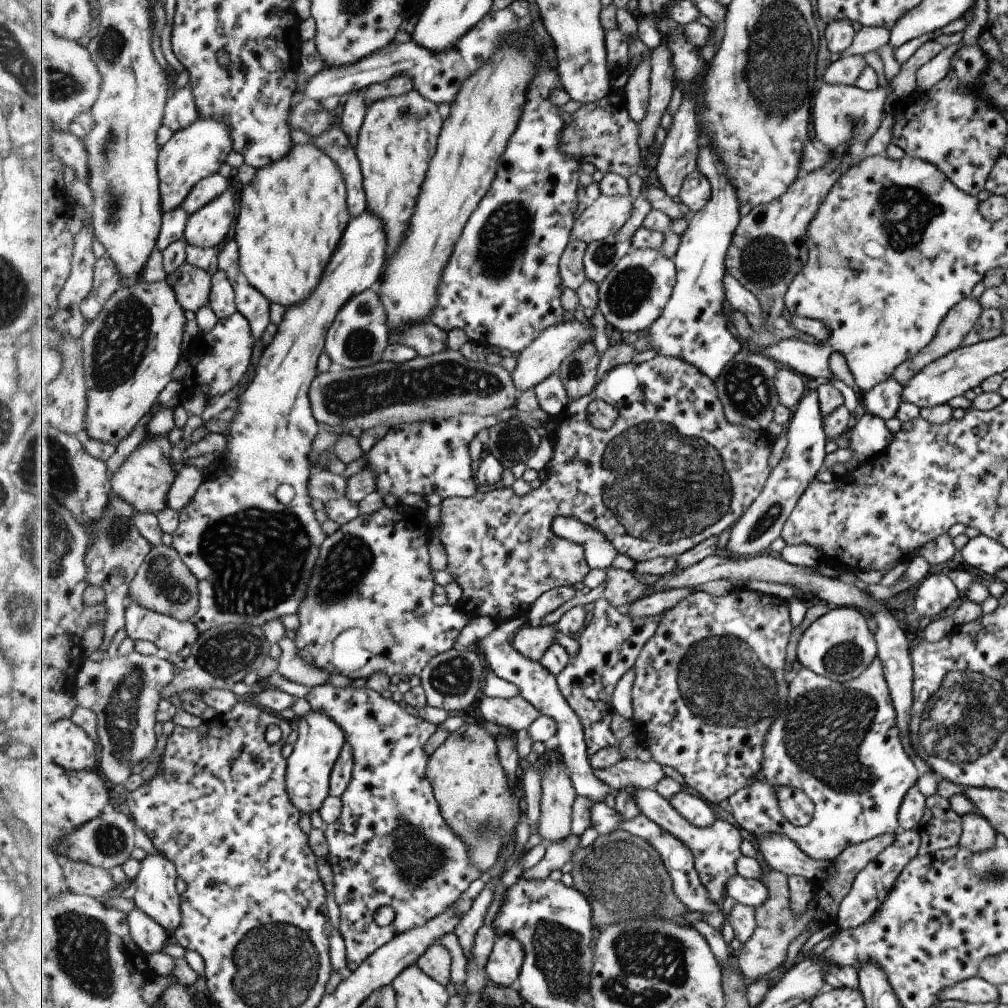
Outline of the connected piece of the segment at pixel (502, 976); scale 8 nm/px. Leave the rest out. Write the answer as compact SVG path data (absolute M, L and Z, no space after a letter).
M513 934L497 937L493 954L487 962L488 978L499 986L516 986L525 962L525 948Z

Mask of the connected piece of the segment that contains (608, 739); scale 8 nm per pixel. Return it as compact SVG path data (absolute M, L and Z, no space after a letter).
M604 596L594 602L592 618L578 636L581 644L579 654L572 657L569 666L556 676L561 694L581 719L589 756L618 744L611 730L612 714L616 712L614 690L619 680L634 668L644 645L659 630L661 620L663 614L641 618L625 616L620 608L613 606Z

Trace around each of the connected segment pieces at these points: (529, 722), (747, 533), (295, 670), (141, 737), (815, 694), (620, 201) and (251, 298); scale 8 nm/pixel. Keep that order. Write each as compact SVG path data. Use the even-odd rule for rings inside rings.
M522 695L510 699L486 696L476 703L472 716L482 723L495 723L516 733L523 728L531 728L541 712Z
M816 390L801 396L793 412L792 421L785 429L789 439L785 456L780 460L777 468L772 470L761 494L753 501L741 520L731 528L731 540L726 548L732 556L753 558L765 552L777 538L781 538L781 530L789 520L791 512L795 510L799 496L803 494L807 484L815 478L815 474L822 470L826 438L823 434L823 416L818 409Z
M283 638L279 642L281 655L278 659L277 671L285 679L303 684L305 686L314 687L324 685L331 674L315 664L309 664L301 654L299 648L295 646L295 641L291 638Z
M133 651L127 656L120 654L115 657L100 661L94 661L88 658L83 665L83 670L80 670L78 682L75 686L75 696L78 699L78 704L93 710L98 716L98 732L101 738L101 749L97 768L104 776L115 784L125 784L129 780L133 772L133 768L150 759L151 754L155 752L159 737L155 734L155 726L157 726L157 712L163 699L163 690L175 680L175 665L169 660L161 659L159 656L147 656Z
M877 656L857 678L844 683L823 678L801 666L799 674L790 677L789 702L767 734L763 770L747 788L735 793L729 804L738 824L755 837L769 834L790 836L793 842L797 842L799 850L809 858L833 861L847 846L861 844L885 833L895 834L898 831L896 816L899 805L918 776L915 766L901 746L895 711L883 676L881 660ZM777 786L803 791L815 802L815 818L802 827L789 822L781 810L775 790Z
M599 195L575 221L571 238L589 244L617 234L633 212L631 196Z
M247 279L234 283L238 311L251 322L252 334L256 340L254 358L249 372L258 366L266 346L262 342L267 326L271 324L269 308L271 301L265 294L259 292Z

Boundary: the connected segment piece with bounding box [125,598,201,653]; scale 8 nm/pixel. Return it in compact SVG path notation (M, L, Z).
M130 598L126 610L125 631L133 640L149 640L169 653L177 653L185 646L191 647L201 634L193 620L180 621L153 612Z

